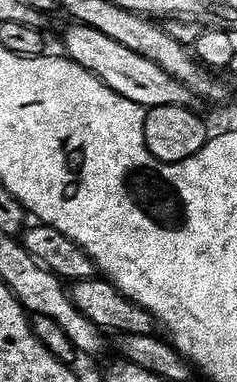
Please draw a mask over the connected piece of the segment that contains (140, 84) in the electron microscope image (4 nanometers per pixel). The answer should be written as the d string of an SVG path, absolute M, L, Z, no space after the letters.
M69 24L65 30L64 53L75 64L87 68L107 88L119 92L119 96L127 96L127 100L135 100L143 108L175 104L176 106L192 107L195 95L186 86L179 84L173 76L167 76L155 60L147 60L147 56L139 56L139 52L131 52L131 48L119 44L119 40L111 40L111 36L103 36L90 26Z

